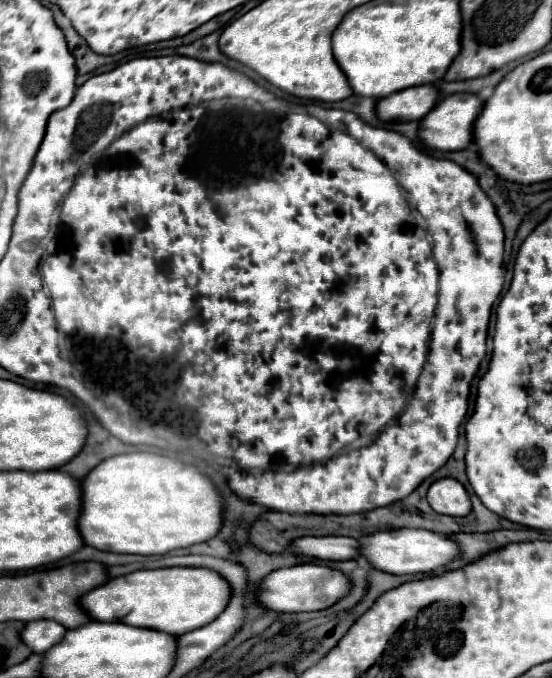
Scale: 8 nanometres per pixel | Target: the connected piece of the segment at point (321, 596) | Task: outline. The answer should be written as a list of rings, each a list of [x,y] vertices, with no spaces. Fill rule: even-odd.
[[[306,562],[306,564],[296,564],[290,568],[280,568],[280,570],[268,574],[262,580],[258,598],[260,598],[262,606],[276,610],[276,612],[308,612],[308,610],[330,608],[340,598],[348,596],[350,590],[352,590],[352,582],[344,572],[340,572],[336,568]]]

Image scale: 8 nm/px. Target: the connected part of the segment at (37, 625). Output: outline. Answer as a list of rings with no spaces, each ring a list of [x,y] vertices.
[[[38,620],[28,622],[22,630],[22,640],[32,648],[32,652],[44,654],[52,646],[56,646],[66,634],[66,628],[54,620]]]

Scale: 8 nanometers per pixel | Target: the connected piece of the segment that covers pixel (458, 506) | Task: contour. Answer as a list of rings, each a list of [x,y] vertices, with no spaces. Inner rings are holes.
[[[454,478],[436,480],[428,490],[428,504],[438,514],[448,514],[448,516],[466,516],[472,508],[468,492]]]

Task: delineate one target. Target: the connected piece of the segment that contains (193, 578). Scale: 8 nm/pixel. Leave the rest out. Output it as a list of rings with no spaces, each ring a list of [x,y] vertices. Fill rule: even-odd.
[[[158,568],[112,578],[88,592],[82,606],[98,622],[124,622],[180,636],[180,632],[190,632],[200,624],[208,624],[208,620],[216,620],[224,604],[228,604],[228,596],[232,592],[228,592],[224,576],[210,572],[210,568]]]

